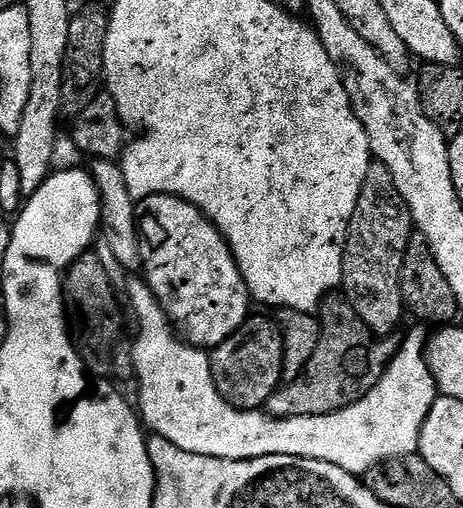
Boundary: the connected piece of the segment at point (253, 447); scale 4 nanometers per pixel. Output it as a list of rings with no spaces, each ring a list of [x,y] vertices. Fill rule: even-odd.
[[[152,302],[149,303],[137,303],[133,307],[134,313],[137,314],[138,331],[137,340],[133,343],[133,371],[137,374],[138,385],[141,386],[139,415],[144,426],[152,434],[171,441],[171,445],[187,453],[216,459],[258,459],[268,455],[318,459],[331,465],[339,465],[339,469],[358,477],[364,476],[387,459],[395,459],[399,455],[412,455],[418,450],[423,421],[431,405],[439,397],[437,386],[425,361],[427,331],[424,326],[417,325],[414,331],[406,333],[405,340],[403,338],[400,340],[396,357],[383,373],[381,380],[357,403],[352,403],[350,407],[330,415],[273,419],[260,410],[235,409],[227,401],[223,401],[219,389],[215,389],[215,381],[209,366],[193,367],[191,356],[173,355],[174,336],[165,335],[164,322],[153,323],[155,307]]]

